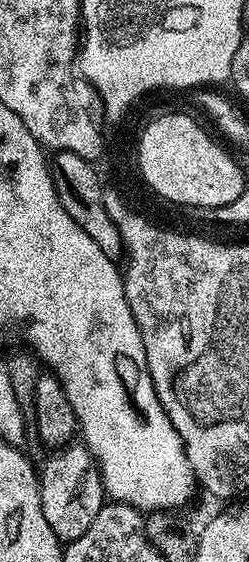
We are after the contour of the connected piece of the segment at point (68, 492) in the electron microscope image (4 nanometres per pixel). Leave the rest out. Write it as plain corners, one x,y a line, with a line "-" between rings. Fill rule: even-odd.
72,441
48,455
51,456
44,461
43,467
41,463
37,471
41,513
45,513
45,521
49,521
49,529
53,529
60,544
66,545
77,541
77,537
81,537
81,533
93,525
93,517
97,517
105,502
105,492
95,458
82,442

